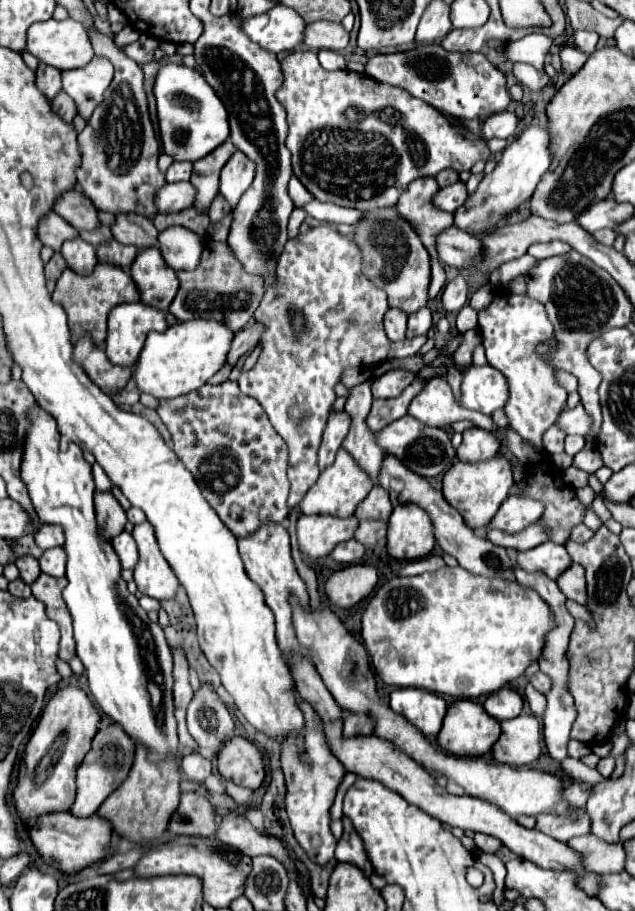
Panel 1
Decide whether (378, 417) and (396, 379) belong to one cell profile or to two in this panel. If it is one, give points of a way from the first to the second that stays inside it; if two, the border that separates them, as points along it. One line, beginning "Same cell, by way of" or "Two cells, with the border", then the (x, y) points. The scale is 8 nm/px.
Two cells, with the border (374, 399), (398, 398), (405, 391), (405, 388), (407, 388), (407, 386), (410, 386), (416, 380), (416, 377), (418, 377)

